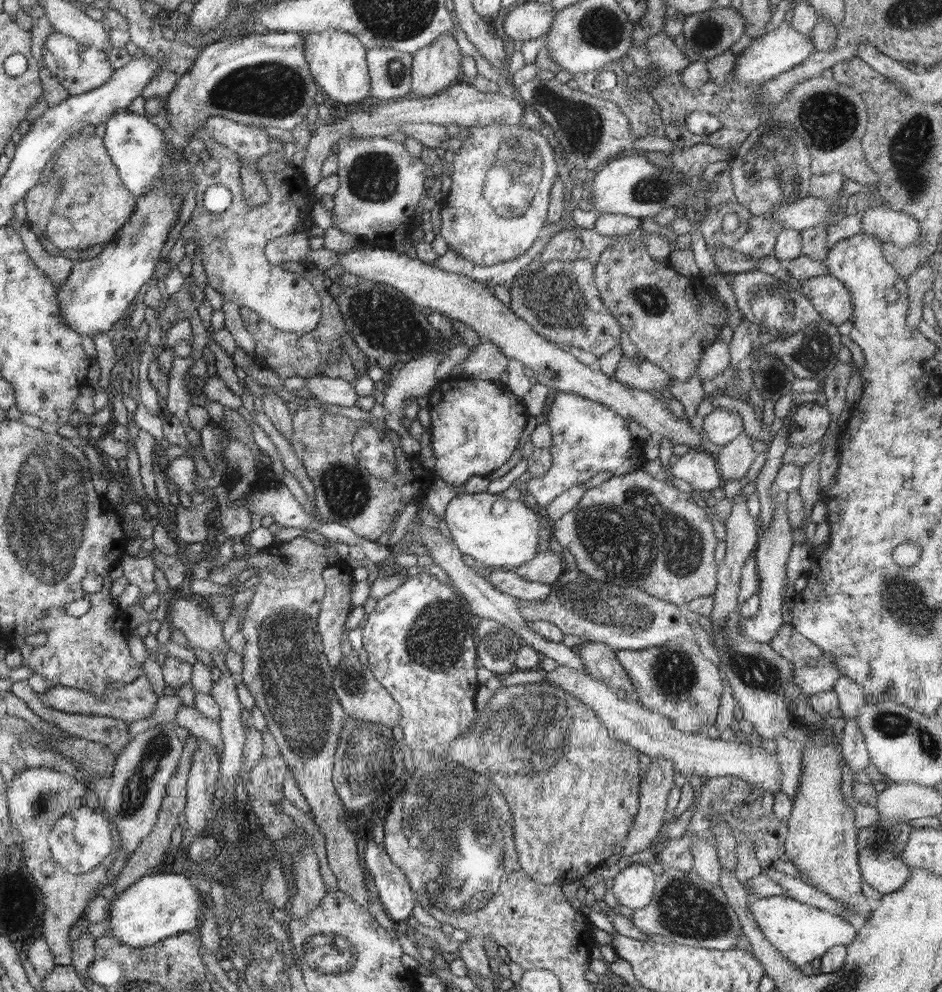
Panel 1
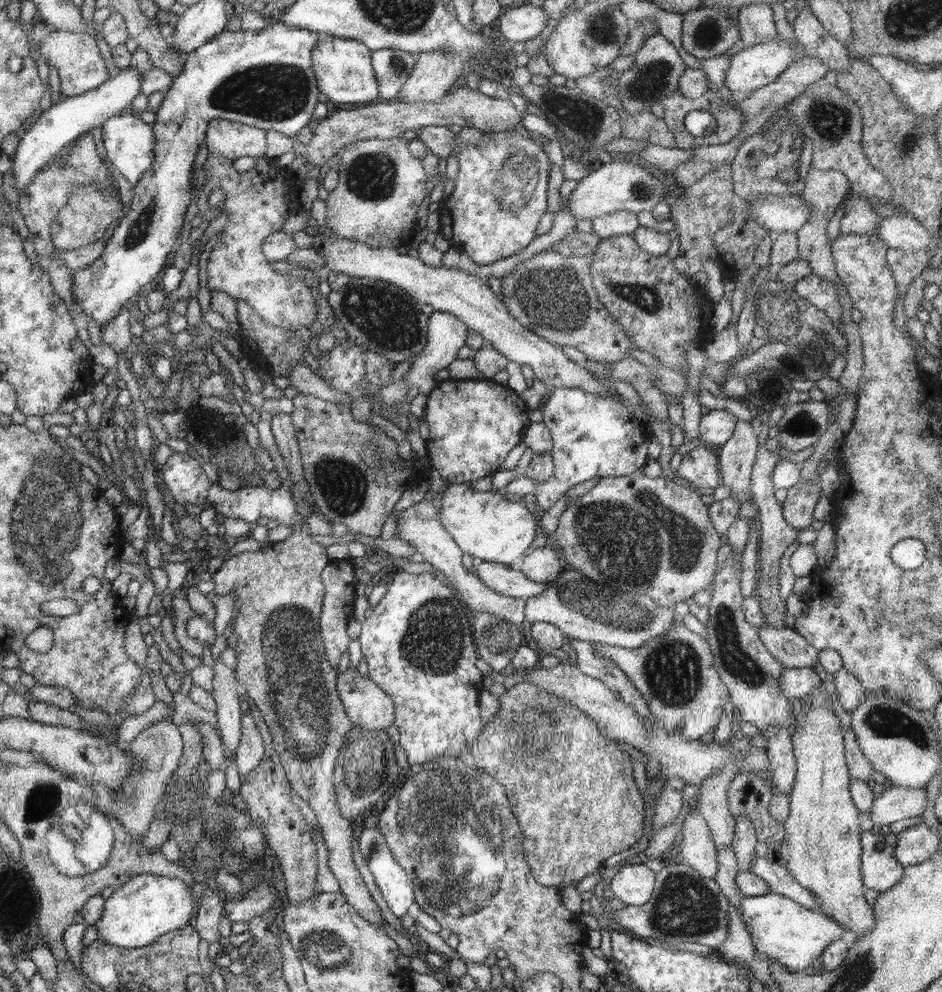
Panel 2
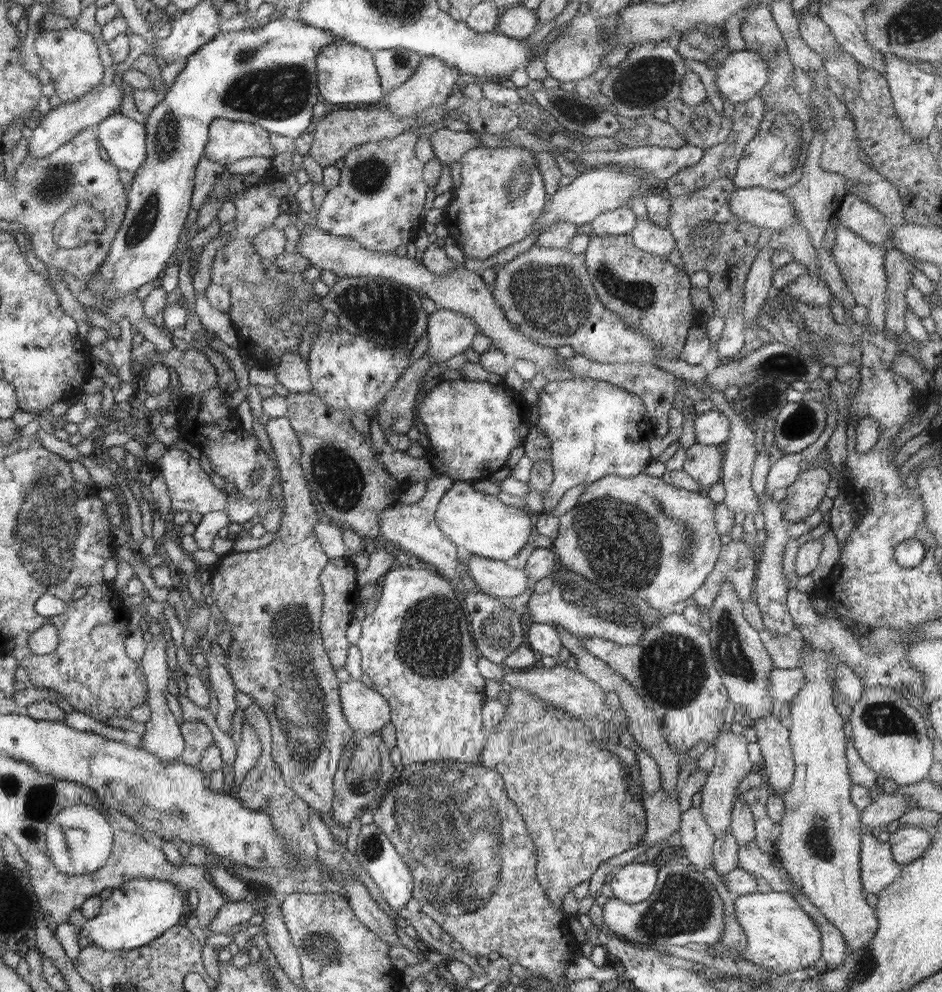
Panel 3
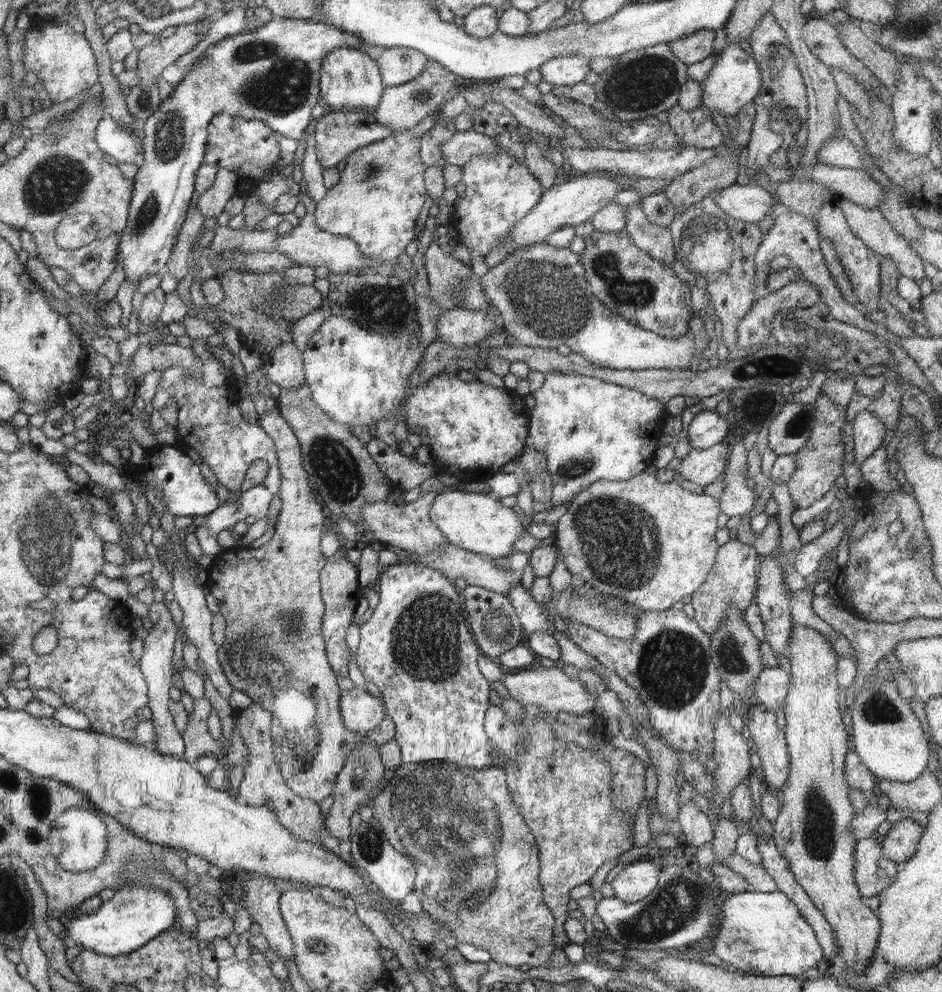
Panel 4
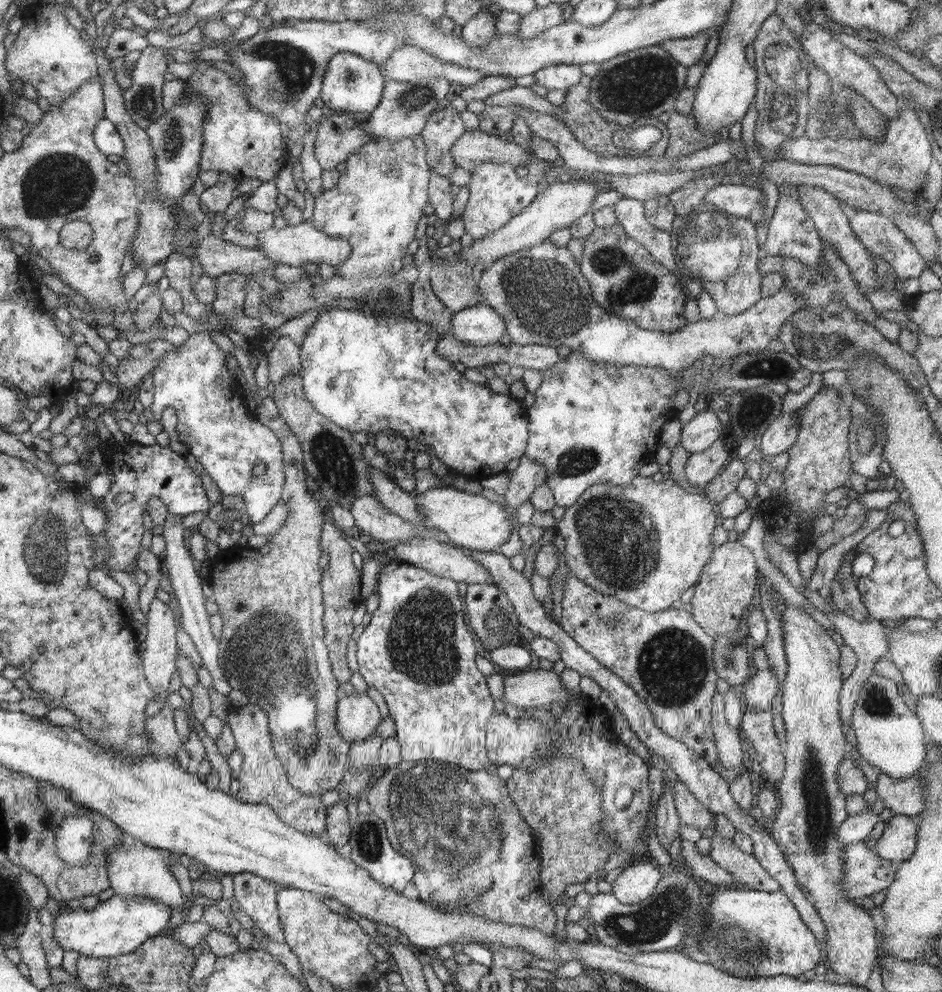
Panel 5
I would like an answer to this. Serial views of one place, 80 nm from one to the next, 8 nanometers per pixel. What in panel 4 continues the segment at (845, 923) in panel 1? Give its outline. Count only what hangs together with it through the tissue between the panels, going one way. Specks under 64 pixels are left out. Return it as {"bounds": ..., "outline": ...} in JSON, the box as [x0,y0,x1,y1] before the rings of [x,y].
{"bounds":[713,892,826,976],"outline":[[[740,892],[727,894],[721,900],[719,935],[713,937],[714,954],[731,964],[733,970],[746,970],[747,974],[760,976],[802,976],[810,968],[826,958],[815,935],[815,930],[806,922],[798,907],[782,892]]]}

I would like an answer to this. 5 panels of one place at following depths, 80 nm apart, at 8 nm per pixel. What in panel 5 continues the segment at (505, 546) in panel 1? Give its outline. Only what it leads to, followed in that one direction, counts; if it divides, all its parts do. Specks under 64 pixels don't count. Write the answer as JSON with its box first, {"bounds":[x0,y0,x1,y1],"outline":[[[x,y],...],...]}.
{"bounds":[415,483,514,552],"outline":[[[447,483],[442,488],[432,488],[424,493],[415,492],[415,497],[421,514],[430,524],[446,533],[453,546],[470,548],[478,552],[498,552],[498,548],[510,538],[514,520],[508,518],[502,506],[486,500],[483,495],[468,494],[468,491],[460,492]]]}

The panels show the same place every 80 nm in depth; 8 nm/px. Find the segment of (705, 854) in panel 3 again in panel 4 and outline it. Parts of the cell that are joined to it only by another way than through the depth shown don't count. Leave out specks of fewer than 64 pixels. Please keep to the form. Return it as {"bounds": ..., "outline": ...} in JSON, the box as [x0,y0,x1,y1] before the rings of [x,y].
{"bounds":[677,798,714,848],"outline":[[[693,798],[686,804],[682,802],[677,820],[681,825],[682,834],[686,836],[683,845],[692,844],[698,848],[714,838],[714,833],[712,833],[714,829],[712,829],[712,822],[710,822],[708,814],[704,814],[694,804]]]}

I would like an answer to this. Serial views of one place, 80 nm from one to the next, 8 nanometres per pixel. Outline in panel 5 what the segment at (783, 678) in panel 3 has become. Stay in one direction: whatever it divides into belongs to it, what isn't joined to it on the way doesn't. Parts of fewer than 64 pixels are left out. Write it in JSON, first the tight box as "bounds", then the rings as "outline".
{"bounds":[737,669,779,712],"outline":[[[769,669],[760,670],[737,689],[747,712],[770,712],[779,682]]]}

